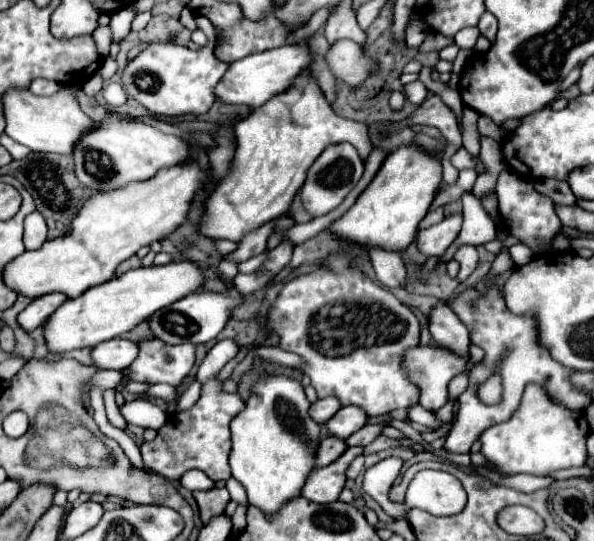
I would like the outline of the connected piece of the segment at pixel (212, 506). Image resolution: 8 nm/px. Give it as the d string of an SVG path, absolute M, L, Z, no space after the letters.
M214 487L210 491L194 491L192 495L194 495L194 499L200 507L200 519L202 519L204 525L212 517L220 515L226 509L228 501L230 501L230 495L228 495L226 487Z

